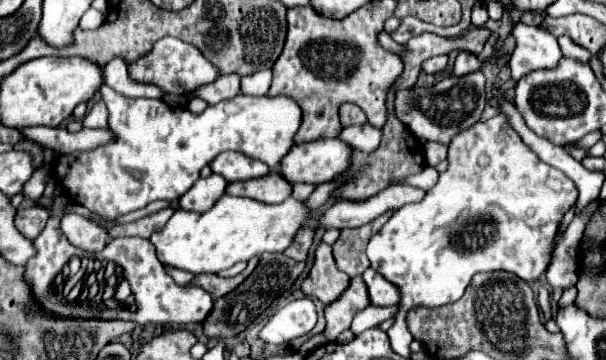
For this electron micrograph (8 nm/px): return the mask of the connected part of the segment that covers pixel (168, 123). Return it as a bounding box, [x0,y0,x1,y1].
[58,84,302,229]

